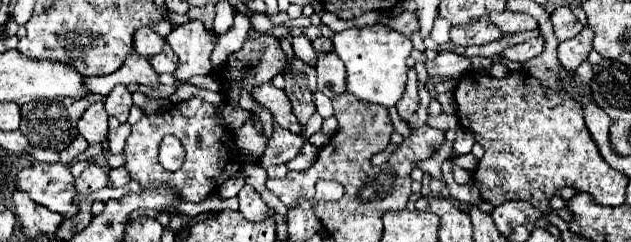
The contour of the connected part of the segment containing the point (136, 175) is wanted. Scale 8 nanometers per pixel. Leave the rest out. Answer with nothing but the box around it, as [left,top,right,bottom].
[124,97,244,203]

